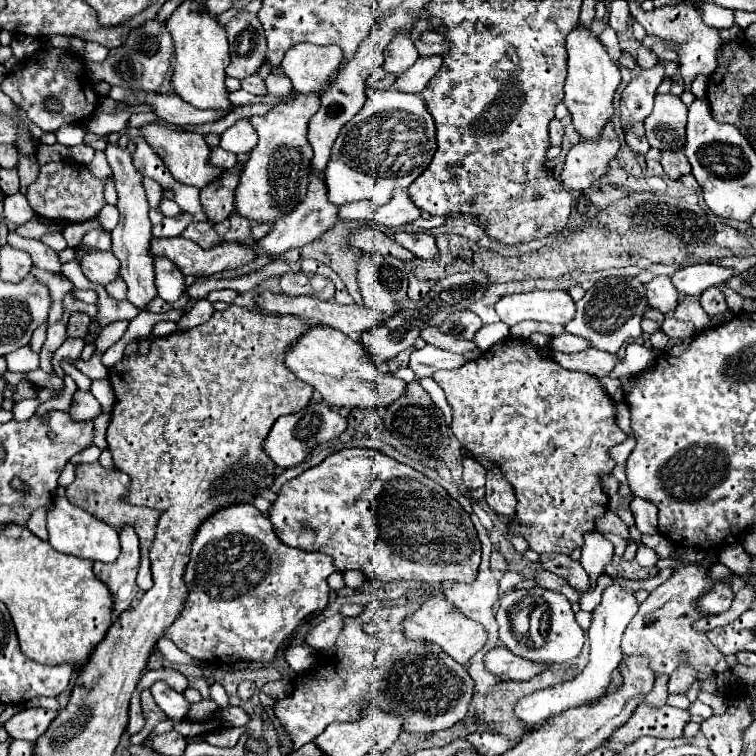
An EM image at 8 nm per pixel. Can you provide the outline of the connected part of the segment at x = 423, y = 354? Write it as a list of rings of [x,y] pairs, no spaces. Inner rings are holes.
[[[426,344],[424,348],[414,350],[410,354],[409,367],[416,374],[416,378],[426,378],[426,376],[432,376],[436,370],[458,368],[468,360],[476,360],[478,356],[480,356],[480,350],[474,350],[466,356],[462,356],[462,354],[452,354],[448,350]]]

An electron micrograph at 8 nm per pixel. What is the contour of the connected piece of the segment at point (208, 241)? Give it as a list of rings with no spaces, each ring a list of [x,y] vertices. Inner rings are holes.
[[[192,222],[184,232],[182,232],[184,238],[196,242],[200,248],[208,250],[208,248],[214,248],[218,244],[222,244],[224,240],[218,236],[218,232],[214,230],[214,226],[210,222]]]

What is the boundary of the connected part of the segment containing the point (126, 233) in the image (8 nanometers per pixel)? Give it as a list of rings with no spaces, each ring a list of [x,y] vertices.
[[[108,140],[104,150],[108,164],[112,168],[112,178],[116,182],[118,190],[118,210],[120,210],[120,222],[110,232],[112,234],[112,252],[120,260],[120,274],[122,280],[128,286],[128,300],[140,308],[146,310],[146,306],[156,298],[156,286],[154,286],[154,260],[148,254],[150,240],[152,240],[152,224],[148,218],[148,200],[142,186],[142,174],[132,162],[132,154],[128,148],[122,148],[118,142]]]

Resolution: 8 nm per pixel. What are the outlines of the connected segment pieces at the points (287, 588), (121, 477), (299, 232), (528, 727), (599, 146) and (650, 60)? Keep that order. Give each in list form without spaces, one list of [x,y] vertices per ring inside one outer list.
[[[238,504],[238,506],[228,506],[224,510],[220,510],[218,514],[212,514],[208,518],[208,522],[204,522],[200,526],[200,530],[196,532],[196,538],[194,538],[194,544],[192,544],[192,554],[190,554],[190,562],[186,566],[186,574],[184,574],[184,582],[188,586],[188,602],[182,610],[182,614],[176,618],[176,622],[164,632],[164,638],[172,640],[180,650],[184,650],[186,654],[190,654],[192,658],[196,660],[204,660],[206,664],[234,664],[234,662],[240,662],[240,660],[248,660],[248,662],[260,662],[260,664],[268,664],[274,660],[278,648],[292,636],[292,632],[296,630],[296,626],[310,614],[314,612],[320,612],[326,608],[328,604],[328,596],[330,596],[330,588],[328,588],[328,582],[326,578],[334,572],[334,562],[330,556],[322,554],[322,552],[302,552],[300,548],[290,548],[286,546],[284,542],[278,540],[276,532],[274,532],[274,526],[270,522],[270,516],[268,514],[262,514],[256,506],[252,504]]]
[[[92,462],[92,464],[76,464],[76,478],[74,482],[66,488],[66,498],[70,504],[86,510],[88,514],[92,514],[94,518],[106,522],[108,526],[116,528],[118,532],[124,526],[132,526],[140,538],[140,554],[142,554],[142,562],[140,562],[140,572],[138,572],[138,586],[142,590],[150,590],[152,588],[152,574],[150,574],[150,558],[148,558],[148,548],[154,540],[154,530],[156,530],[156,520],[158,514],[156,510],[150,508],[138,508],[138,506],[130,506],[124,504],[122,498],[128,492],[128,484],[130,484],[130,476],[126,472],[120,470],[106,470],[100,466],[100,462]]]
[[[312,174],[312,176],[310,176],[310,186],[308,186],[306,200],[304,200],[302,204],[298,204],[296,210],[294,210],[292,214],[288,214],[288,218],[276,222],[276,224],[274,224],[274,230],[272,230],[268,236],[264,236],[258,244],[264,248],[266,254],[270,254],[272,258],[278,258],[278,256],[282,256],[282,254],[288,252],[288,250],[302,248],[302,246],[312,244],[314,240],[318,240],[328,228],[334,226],[336,216],[338,216],[338,206],[334,206],[334,204],[328,202],[326,188],[324,188],[324,178]]]
[[[612,584],[604,590],[602,594],[602,602],[594,608],[594,618],[592,618],[592,626],[588,630],[590,634],[590,660],[586,664],[586,668],[572,680],[568,682],[560,682],[556,686],[548,686],[542,690],[536,690],[524,698],[520,698],[516,702],[514,714],[516,718],[524,724],[524,734],[530,734],[532,730],[538,730],[544,722],[548,722],[552,716],[568,710],[568,708],[576,708],[576,706],[584,706],[590,702],[596,702],[598,698],[602,698],[606,694],[606,688],[610,684],[610,674],[614,668],[618,668],[618,664],[622,662],[622,650],[620,650],[620,640],[622,634],[628,626],[628,622],[632,620],[632,616],[638,610],[638,602],[634,600],[634,592],[628,588],[622,588],[618,584]]]
[[[606,124],[602,132],[602,140],[598,142],[580,142],[576,144],[564,162],[564,170],[560,174],[562,182],[570,190],[586,190],[594,180],[606,174],[610,162],[620,152],[620,136],[614,132],[610,124]]]
[[[640,46],[640,48],[638,48],[636,62],[638,62],[638,66],[640,66],[642,70],[648,70],[648,68],[656,66],[656,62],[658,62],[658,56],[656,56],[656,54],[654,54],[650,48],[644,48],[644,46]]]

